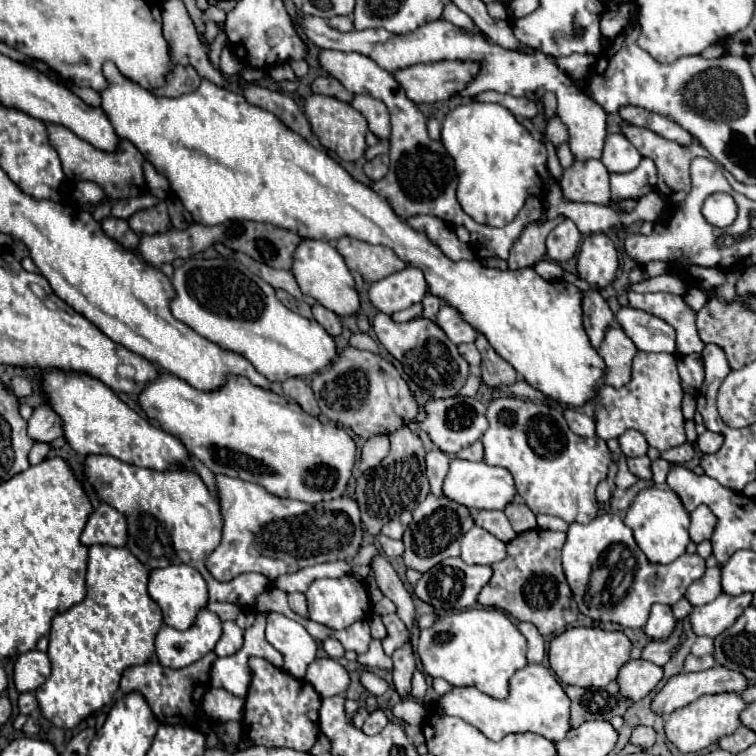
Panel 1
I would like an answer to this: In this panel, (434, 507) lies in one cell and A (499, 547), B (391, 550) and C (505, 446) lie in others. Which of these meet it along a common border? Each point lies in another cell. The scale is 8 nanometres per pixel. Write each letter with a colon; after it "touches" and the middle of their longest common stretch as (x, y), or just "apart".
A: touches (461, 540)
B: touches (404, 548)
C: apart

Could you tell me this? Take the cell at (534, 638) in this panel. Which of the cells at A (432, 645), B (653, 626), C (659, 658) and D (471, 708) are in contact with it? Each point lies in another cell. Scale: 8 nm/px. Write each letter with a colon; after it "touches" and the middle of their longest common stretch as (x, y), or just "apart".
A: touches (526, 643)
B: apart
C: apart
D: touches (536, 663)

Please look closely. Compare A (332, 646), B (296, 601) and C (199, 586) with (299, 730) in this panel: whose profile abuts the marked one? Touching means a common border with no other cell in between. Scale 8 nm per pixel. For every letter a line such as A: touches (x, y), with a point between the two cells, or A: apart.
A: apart
B: apart
C: apart

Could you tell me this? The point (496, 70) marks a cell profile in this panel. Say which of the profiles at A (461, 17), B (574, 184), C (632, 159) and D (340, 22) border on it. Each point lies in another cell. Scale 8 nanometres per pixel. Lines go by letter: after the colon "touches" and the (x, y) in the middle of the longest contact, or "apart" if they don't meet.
A: touches (459, 26)
B: touches (587, 158)
C: touches (603, 146)
D: touches (338, 29)

